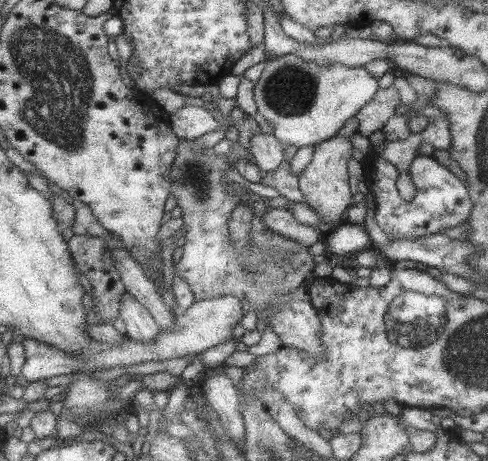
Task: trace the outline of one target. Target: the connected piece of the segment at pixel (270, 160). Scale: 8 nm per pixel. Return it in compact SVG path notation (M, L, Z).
M255 133L249 137L249 153L262 172L273 172L284 158L285 145L276 140L271 133Z

